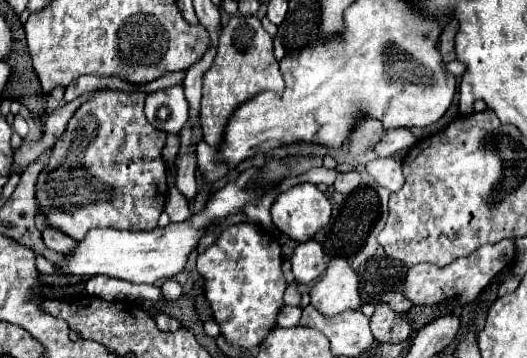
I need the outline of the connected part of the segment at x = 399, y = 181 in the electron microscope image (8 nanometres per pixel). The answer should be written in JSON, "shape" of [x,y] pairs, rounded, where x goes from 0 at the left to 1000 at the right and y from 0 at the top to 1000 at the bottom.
{"shape":[[[746,439],[700,450],[696,455],[696,483],[704,494],[712,494],[738,534],[757,534],[765,522],[765,511],[769,511],[769,494],[765,494],[765,478],[761,478],[761,455],[750,450]]]}

